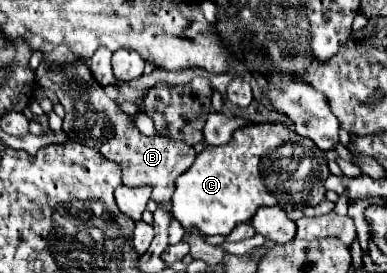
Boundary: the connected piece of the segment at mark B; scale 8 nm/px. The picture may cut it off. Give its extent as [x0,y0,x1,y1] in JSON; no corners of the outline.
[35,61,195,211]

